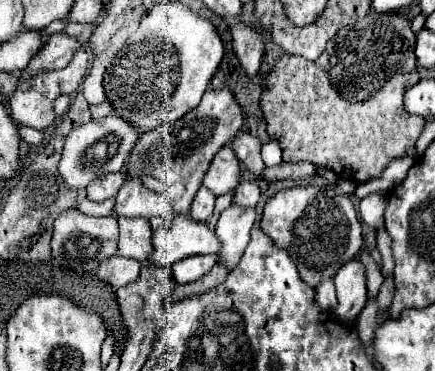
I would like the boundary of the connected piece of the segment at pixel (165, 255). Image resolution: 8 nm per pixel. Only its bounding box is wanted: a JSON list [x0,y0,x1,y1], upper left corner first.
[150,216,220,268]

